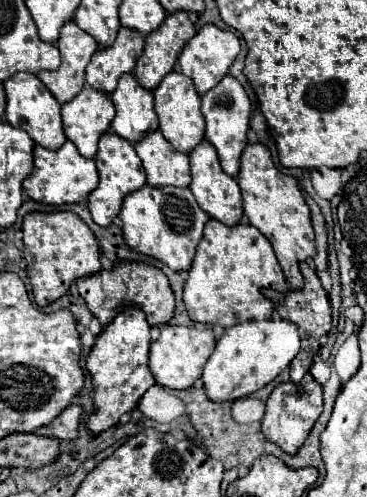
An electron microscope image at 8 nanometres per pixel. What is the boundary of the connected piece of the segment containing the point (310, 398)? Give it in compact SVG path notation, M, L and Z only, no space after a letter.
M307 373L303 377L303 393L297 393L297 387L293 383L281 383L273 389L273 393L269 395L267 403L265 403L265 415L261 419L261 431L263 437L271 443L275 443L277 447L281 447L285 453L295 455L299 451L299 447L303 445L303 441L307 439L309 431L313 429L317 417L323 411L323 391L321 385Z

